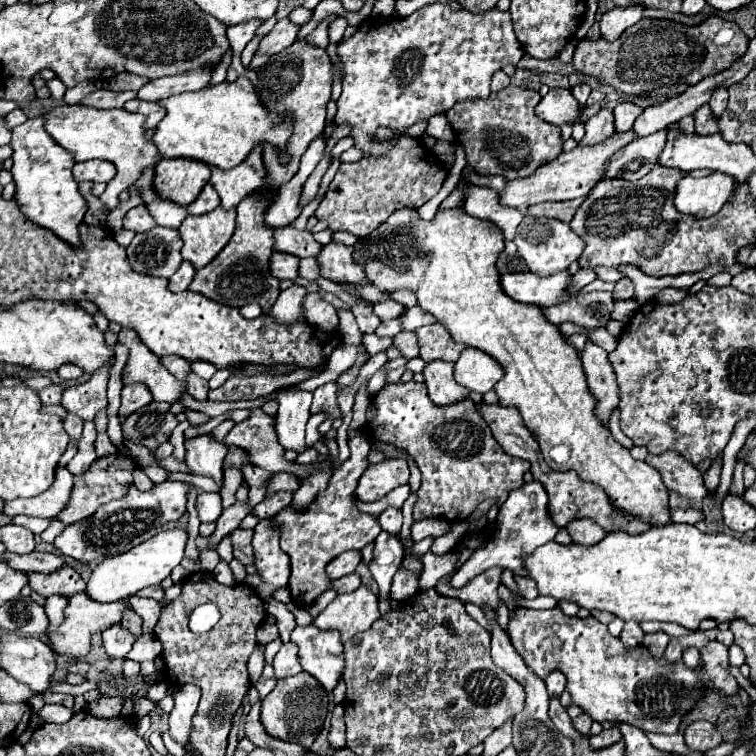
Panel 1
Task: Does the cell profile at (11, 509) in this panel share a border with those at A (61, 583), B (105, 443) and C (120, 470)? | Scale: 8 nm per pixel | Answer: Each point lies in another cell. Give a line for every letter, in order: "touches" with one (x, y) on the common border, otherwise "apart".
A: apart
B: apart
C: touches (67, 498)

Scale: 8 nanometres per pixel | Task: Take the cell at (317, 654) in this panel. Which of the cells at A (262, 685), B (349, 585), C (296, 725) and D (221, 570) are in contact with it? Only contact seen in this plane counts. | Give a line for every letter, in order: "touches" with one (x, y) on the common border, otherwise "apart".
A: apart
B: apart
C: touches (316, 679)
D: apart

